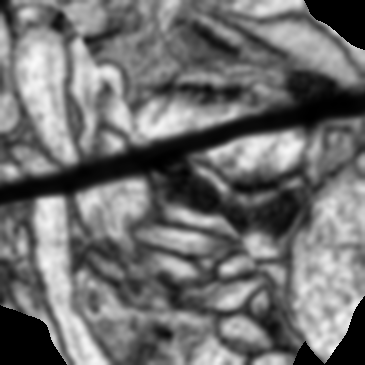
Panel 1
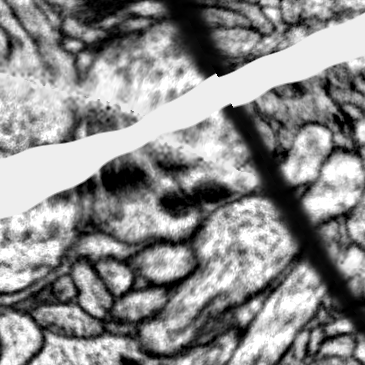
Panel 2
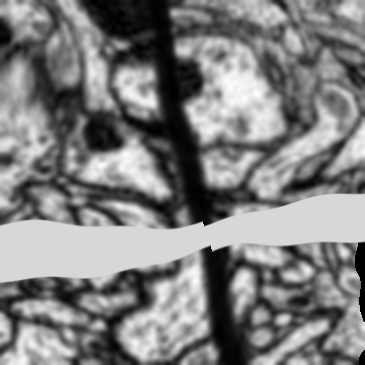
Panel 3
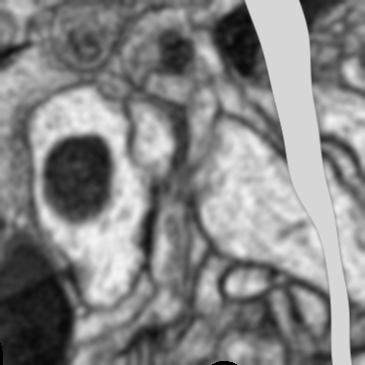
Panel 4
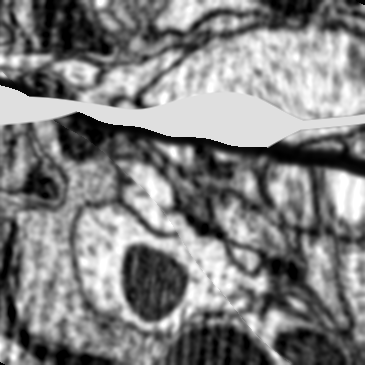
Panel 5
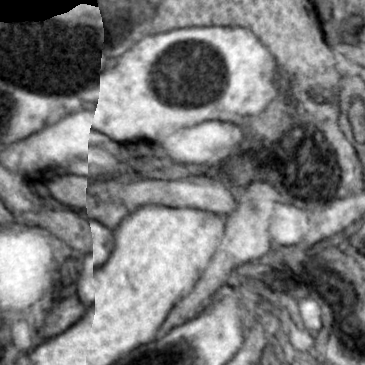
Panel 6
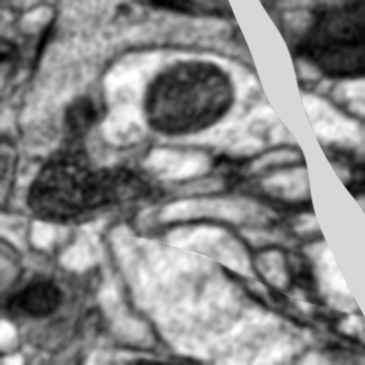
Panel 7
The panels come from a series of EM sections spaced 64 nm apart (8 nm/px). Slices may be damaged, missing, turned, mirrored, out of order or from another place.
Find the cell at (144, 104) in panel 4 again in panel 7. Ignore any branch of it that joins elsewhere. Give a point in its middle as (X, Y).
(170, 163)

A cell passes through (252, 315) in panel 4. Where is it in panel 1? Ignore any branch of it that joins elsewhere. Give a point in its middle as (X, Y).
(259, 306)

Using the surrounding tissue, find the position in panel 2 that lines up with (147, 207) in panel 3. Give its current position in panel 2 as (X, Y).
(166, 241)

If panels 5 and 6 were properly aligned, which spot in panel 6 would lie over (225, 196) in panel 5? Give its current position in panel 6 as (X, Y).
(136, 177)

